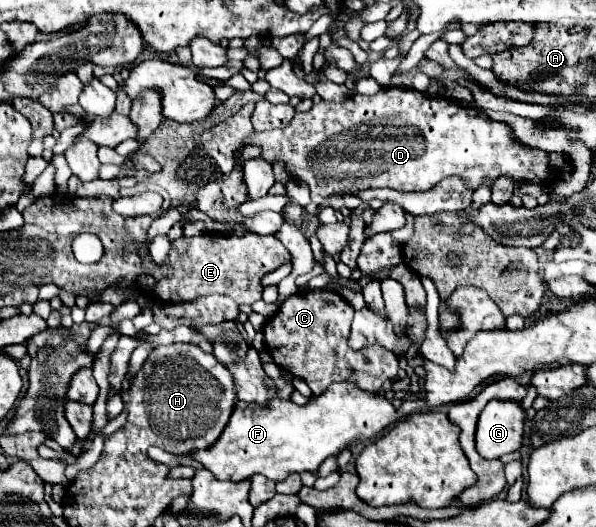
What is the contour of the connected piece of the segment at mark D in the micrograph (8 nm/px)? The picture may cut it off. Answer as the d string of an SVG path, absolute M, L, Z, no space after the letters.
M384 88L376 96L354 94L344 102L320 102L314 104L306 114L296 112L290 126L276 132L254 132L250 124L254 102L248 102L228 120L208 128L200 136L200 142L204 152L218 164L222 174L230 174L234 170L232 154L242 142L260 146L262 148L260 158L264 158L270 164L276 162L284 164L286 172L292 178L302 180L310 186L314 202L320 202L330 194L356 192L364 188L392 188L398 192L428 190L448 176L462 176L470 188L478 188L484 182L484 178L496 180L500 174L508 174L516 182L532 182L532 184L544 184L552 178L546 152L534 148L528 150L522 142L514 138L510 126L488 118L484 112L458 106L452 100L446 98L438 100L426 96L428 94L422 94L418 90Z

